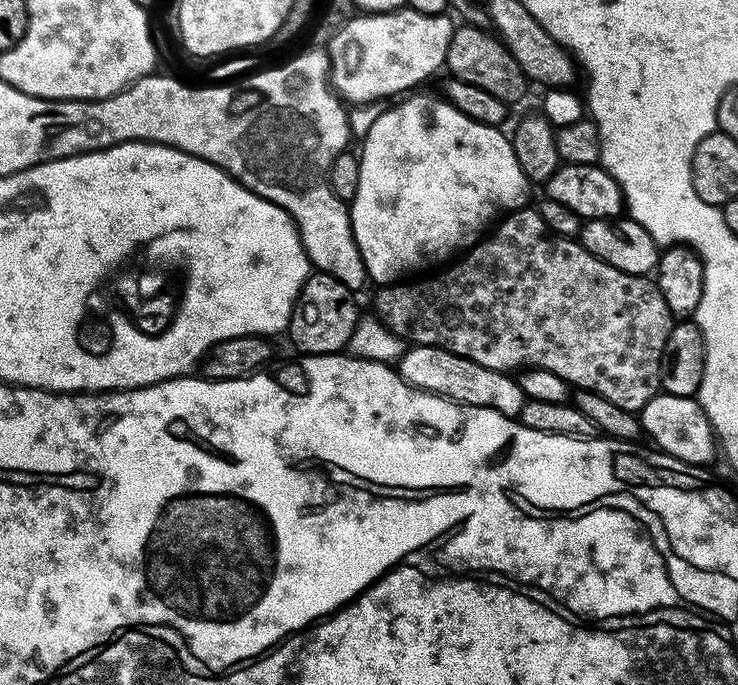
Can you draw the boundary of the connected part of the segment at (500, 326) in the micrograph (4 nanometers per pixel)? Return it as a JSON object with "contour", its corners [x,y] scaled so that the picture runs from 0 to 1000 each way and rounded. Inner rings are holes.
{"contour":[[[711,301],[698,309],[687,311],[671,328],[671,333],[672,340],[668,345],[665,342],[657,343],[654,349],[633,364],[617,384],[607,388],[614,388],[614,391],[603,390],[596,394],[603,394],[603,397],[596,397],[592,403],[583,404],[581,409],[564,406],[557,412],[538,412],[530,418],[516,419],[511,425],[515,428],[509,432],[508,460],[514,463],[522,477],[542,492],[543,496],[557,499],[560,504],[593,505],[599,511],[610,511],[610,517],[637,523],[637,528],[648,528],[648,534],[659,534],[664,540],[675,540],[690,546],[711,537],[745,540],[745,546],[756,546],[756,552],[762,552],[776,568],[804,572],[821,582],[821,585],[829,587],[832,593],[837,593],[854,603],[866,604],[871,601],[874,593],[896,571],[894,536],[897,534],[897,517],[902,511],[902,493],[908,493],[908,482],[913,472],[908,447],[902,447],[902,435],[897,435],[888,407],[878,403],[848,400],[821,382],[816,382],[805,371],[799,371],[786,358],[785,349],[752,345],[749,339],[743,337],[740,324],[734,324],[730,308],[721,301]]]}

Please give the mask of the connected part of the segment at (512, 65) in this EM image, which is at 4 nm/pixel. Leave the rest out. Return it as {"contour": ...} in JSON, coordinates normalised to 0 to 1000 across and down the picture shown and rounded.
{"contour":[[[650,38],[627,39],[619,39],[608,58],[608,73],[602,88],[606,102],[612,104],[608,107],[617,115],[637,120],[637,126],[649,126],[652,131],[660,131],[663,137],[669,137],[669,143],[680,143],[686,153],[698,153],[698,146],[707,145],[715,128],[718,130],[718,118],[710,109],[707,96],[696,91],[687,70],[665,45]]]}

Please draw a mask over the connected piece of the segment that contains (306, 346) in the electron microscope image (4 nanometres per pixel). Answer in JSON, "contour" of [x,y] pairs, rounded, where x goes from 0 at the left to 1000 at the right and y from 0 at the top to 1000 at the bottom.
{"contour":[[[428,394],[417,404],[409,418],[407,434],[396,448],[396,463],[390,466],[388,491],[396,495],[402,515],[413,520],[449,520],[461,517],[472,507],[482,473],[491,463],[491,454],[480,434],[478,422],[458,412],[447,400]]]}

